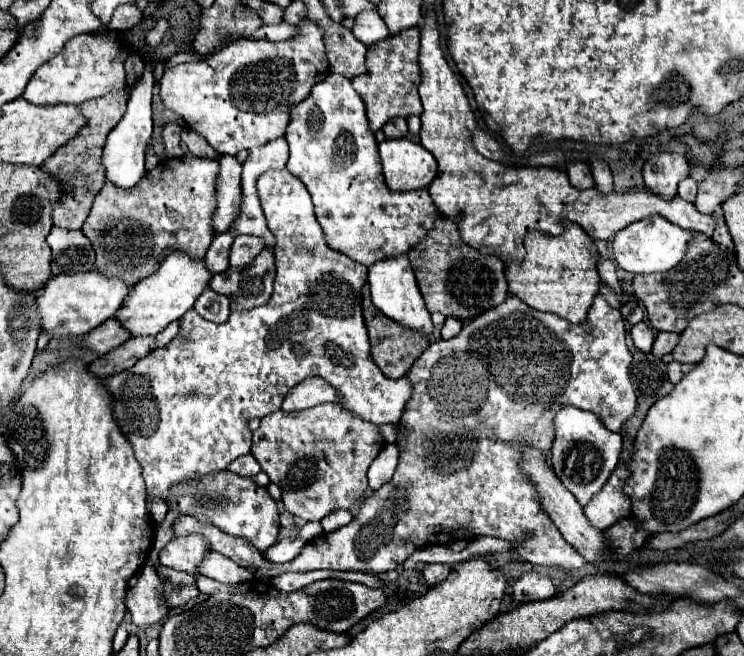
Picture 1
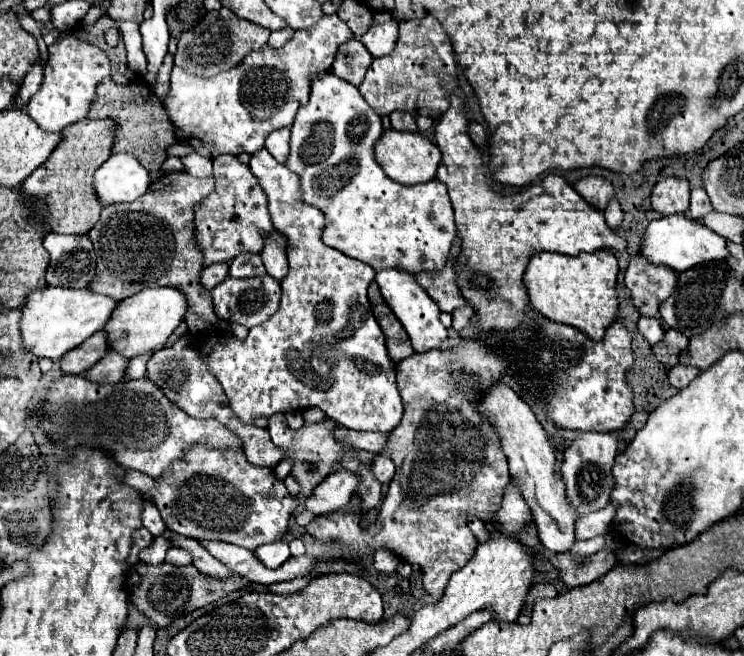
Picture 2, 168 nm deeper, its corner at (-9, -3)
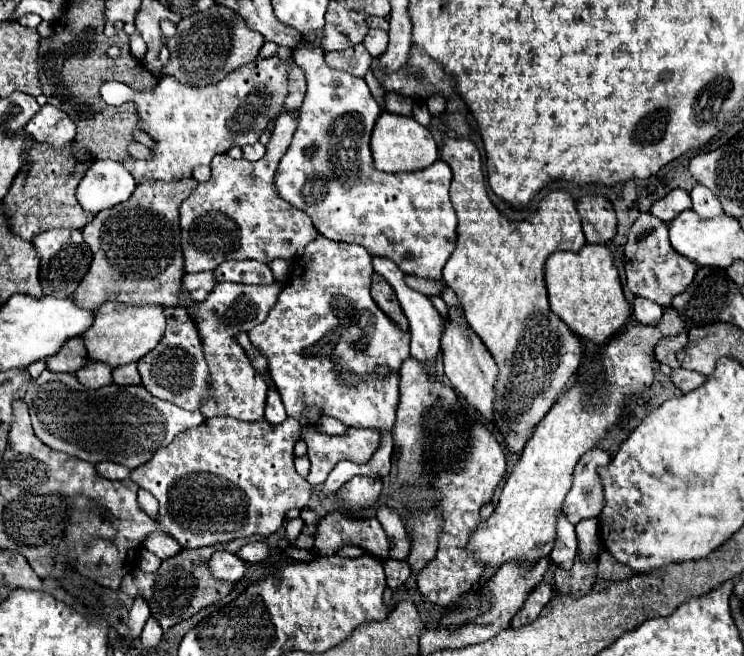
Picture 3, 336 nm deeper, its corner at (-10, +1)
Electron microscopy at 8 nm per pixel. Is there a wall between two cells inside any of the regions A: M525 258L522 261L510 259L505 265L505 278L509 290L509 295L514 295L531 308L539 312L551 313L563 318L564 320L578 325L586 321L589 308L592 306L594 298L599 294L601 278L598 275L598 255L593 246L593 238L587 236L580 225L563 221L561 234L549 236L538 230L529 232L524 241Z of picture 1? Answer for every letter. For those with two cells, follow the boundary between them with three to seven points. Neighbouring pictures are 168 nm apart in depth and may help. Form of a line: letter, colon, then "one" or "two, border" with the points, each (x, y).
A: one

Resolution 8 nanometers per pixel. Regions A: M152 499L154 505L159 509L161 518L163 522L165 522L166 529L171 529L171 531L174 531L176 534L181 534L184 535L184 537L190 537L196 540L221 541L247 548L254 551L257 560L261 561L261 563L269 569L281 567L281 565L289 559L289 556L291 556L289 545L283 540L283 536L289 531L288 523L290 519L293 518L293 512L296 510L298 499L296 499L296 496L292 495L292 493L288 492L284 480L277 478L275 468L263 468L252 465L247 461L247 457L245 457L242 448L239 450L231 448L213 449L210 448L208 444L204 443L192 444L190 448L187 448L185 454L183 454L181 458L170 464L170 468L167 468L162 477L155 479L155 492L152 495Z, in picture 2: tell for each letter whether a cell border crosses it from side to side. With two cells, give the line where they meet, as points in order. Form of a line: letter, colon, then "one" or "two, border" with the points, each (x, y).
A: two, border (282, 540), (268, 542), (259, 546), (254, 551)

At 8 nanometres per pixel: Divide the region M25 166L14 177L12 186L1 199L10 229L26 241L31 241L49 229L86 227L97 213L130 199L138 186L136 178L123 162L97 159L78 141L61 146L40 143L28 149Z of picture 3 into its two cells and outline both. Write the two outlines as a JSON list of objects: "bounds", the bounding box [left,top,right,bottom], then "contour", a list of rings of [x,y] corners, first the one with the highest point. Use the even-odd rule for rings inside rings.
[{"bounds":[1,141,96,241],"contour":[[[68,141],[61,146],[40,143],[28,149],[25,166],[14,177],[12,186],[1,199],[10,229],[26,241],[31,241],[49,229],[78,229],[86,227],[96,214],[85,211],[76,198],[78,184],[84,178],[95,157],[78,141]]]},{"bounds":[76,159,137,214],"contour":[[[97,159],[78,184],[76,198],[85,211],[97,214],[130,199],[137,186],[123,162]]]}]

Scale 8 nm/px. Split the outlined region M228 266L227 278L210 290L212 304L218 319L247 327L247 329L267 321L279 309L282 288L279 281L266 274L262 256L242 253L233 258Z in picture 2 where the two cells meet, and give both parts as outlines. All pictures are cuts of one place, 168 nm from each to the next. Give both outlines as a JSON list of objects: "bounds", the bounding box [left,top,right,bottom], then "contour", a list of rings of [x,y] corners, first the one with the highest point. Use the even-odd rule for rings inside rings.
[{"bounds":[228,253,266,279],"contour":[[[242,253],[233,258],[229,266],[228,276],[239,279],[264,277],[266,269],[262,263],[262,256],[254,253]]]},{"bounds":[210,274,282,329],"contour":[[[267,274],[264,277],[247,279],[227,276],[223,282],[210,290],[210,294],[218,319],[251,329],[251,327],[267,321],[278,311],[282,288],[279,281]]]}]

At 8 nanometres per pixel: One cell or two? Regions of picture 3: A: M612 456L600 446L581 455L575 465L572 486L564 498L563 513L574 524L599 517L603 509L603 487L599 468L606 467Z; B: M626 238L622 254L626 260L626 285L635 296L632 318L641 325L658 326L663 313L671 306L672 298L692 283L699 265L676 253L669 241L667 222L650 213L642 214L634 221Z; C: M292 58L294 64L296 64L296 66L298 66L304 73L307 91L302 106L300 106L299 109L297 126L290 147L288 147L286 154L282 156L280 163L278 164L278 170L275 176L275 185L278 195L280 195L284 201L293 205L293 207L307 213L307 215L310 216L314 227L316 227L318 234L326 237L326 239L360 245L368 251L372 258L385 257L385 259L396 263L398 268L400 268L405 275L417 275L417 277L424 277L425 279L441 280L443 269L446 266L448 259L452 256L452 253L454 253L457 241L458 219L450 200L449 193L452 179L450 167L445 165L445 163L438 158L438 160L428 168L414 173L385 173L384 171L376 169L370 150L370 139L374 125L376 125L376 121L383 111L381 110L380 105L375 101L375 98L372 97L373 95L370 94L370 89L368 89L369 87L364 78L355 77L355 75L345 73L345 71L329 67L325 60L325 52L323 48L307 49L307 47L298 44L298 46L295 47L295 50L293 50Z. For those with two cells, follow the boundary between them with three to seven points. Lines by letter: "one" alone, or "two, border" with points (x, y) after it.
A: one
B: two, border (635, 297), (641, 296), (652, 300), (665, 309)
C: one

